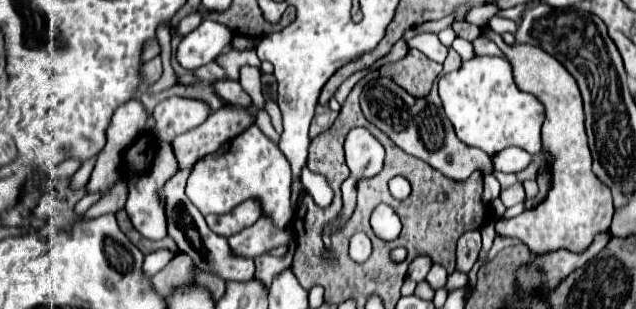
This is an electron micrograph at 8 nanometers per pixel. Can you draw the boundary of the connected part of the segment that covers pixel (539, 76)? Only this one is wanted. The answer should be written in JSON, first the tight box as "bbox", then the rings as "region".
{"bbox":[485,31,613,254],"region":[[[494,31],[485,34],[493,40],[507,60],[513,66],[515,84],[523,92],[535,94],[547,110],[547,122],[543,124],[543,152],[549,154],[549,176],[551,188],[541,204],[533,208],[533,212],[523,212],[515,218],[501,218],[495,222],[497,236],[517,238],[527,244],[535,254],[547,254],[551,250],[567,248],[571,252],[583,252],[595,234],[607,232],[613,218],[613,202],[611,190],[601,184],[591,172],[591,152],[587,146],[585,134],[585,112],[581,92],[577,88],[575,78],[547,52],[531,44],[505,44],[503,38]]]}

